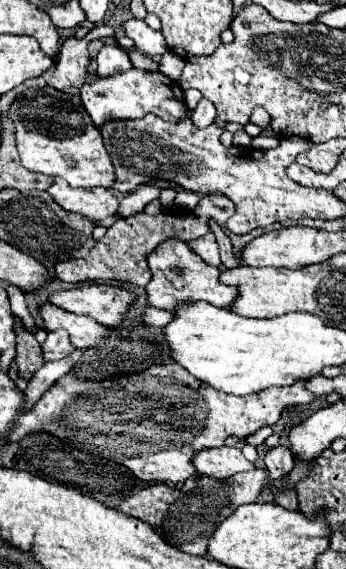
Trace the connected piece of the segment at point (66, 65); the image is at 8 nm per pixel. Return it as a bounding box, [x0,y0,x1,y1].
[33,24,115,95]

